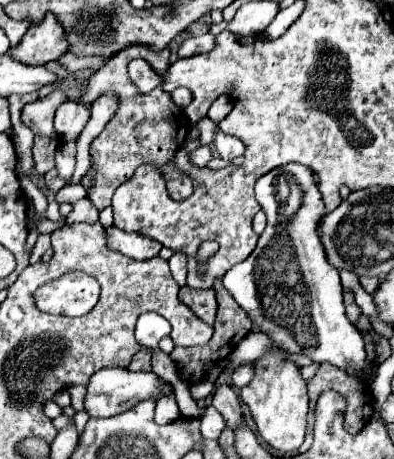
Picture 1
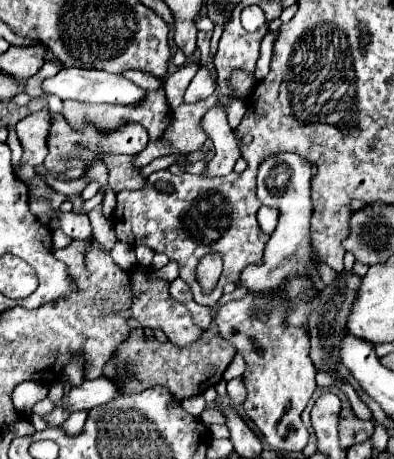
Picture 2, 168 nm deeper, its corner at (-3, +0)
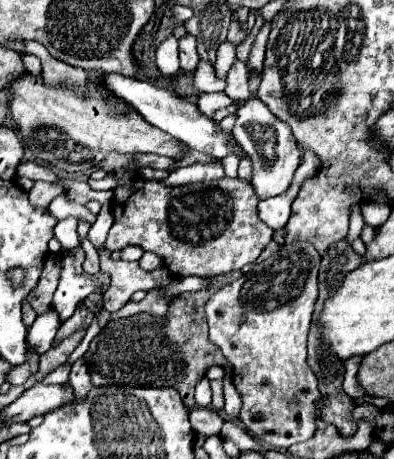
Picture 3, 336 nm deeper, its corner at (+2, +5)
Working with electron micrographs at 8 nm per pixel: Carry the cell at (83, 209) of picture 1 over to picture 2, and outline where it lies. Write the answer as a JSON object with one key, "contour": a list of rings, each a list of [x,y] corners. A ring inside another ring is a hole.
{"contour":[[[41,175],[41,177],[47,181],[47,185],[53,189],[57,189],[57,192],[62,194],[63,192],[75,192],[75,196],[81,196],[80,190],[85,188],[83,178],[73,181],[59,181],[59,179],[51,177],[51,175]]]}

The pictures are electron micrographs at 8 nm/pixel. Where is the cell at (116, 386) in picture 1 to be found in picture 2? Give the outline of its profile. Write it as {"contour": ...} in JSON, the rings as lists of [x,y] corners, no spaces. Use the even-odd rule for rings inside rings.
{"contour":[[[97,377],[93,381],[85,379],[79,387],[71,387],[67,395],[63,395],[63,407],[73,413],[73,411],[89,411],[97,405],[109,403],[119,395],[117,385],[109,381],[107,377]]]}

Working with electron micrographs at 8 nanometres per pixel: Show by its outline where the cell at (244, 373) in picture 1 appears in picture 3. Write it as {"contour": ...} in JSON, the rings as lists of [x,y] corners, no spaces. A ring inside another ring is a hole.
{"contour":[[[230,376],[224,378],[224,398],[226,398],[224,412],[228,414],[228,418],[236,420],[238,418],[238,412],[240,412],[240,406],[242,406],[242,396],[236,390],[236,386],[232,384],[232,378]]]}

